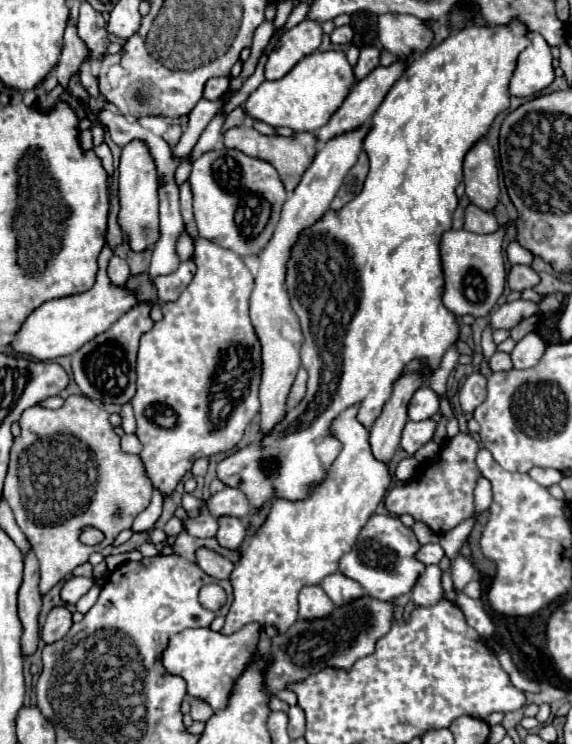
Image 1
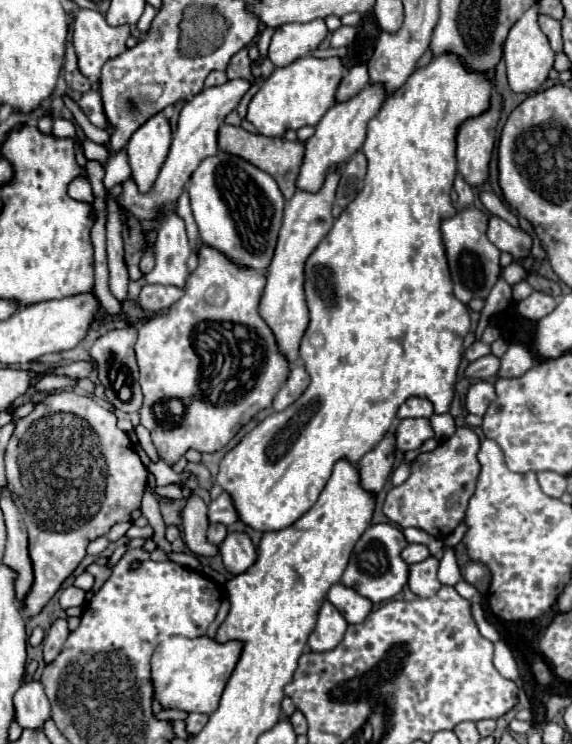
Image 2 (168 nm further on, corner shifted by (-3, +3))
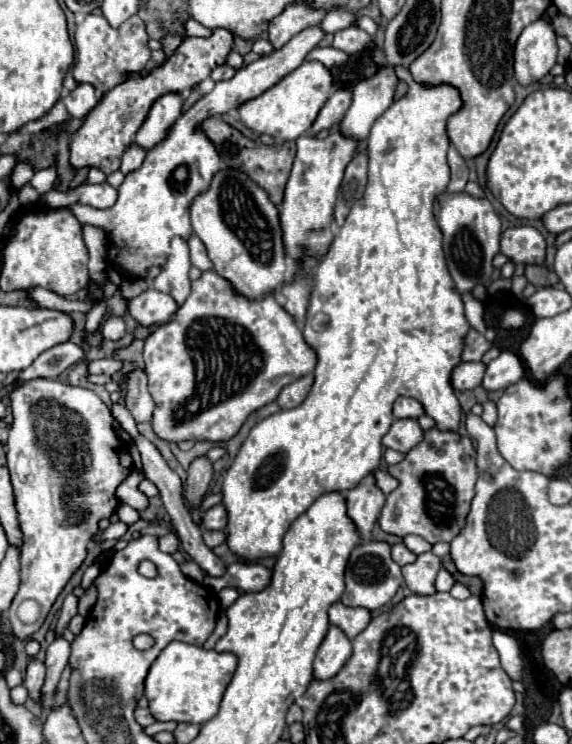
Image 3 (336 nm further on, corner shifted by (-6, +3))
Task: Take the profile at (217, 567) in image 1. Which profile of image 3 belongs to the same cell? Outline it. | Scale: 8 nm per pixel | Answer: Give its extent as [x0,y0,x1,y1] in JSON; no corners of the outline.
[186,455,214,523]

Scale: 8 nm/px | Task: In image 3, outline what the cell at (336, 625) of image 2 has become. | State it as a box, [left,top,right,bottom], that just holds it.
[314,627,352,679]

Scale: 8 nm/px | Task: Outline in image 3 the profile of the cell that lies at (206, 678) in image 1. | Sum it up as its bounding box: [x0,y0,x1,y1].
[144,641,236,725]

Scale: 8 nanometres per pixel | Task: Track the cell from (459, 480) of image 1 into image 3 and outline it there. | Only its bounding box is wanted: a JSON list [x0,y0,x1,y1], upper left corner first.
[378,429,478,545]

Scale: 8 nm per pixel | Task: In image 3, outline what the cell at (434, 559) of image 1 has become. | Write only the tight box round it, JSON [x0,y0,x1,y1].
[392,543,416,567]

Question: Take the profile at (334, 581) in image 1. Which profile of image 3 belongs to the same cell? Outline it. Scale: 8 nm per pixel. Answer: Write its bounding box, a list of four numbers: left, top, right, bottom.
[328,603,370,639]

